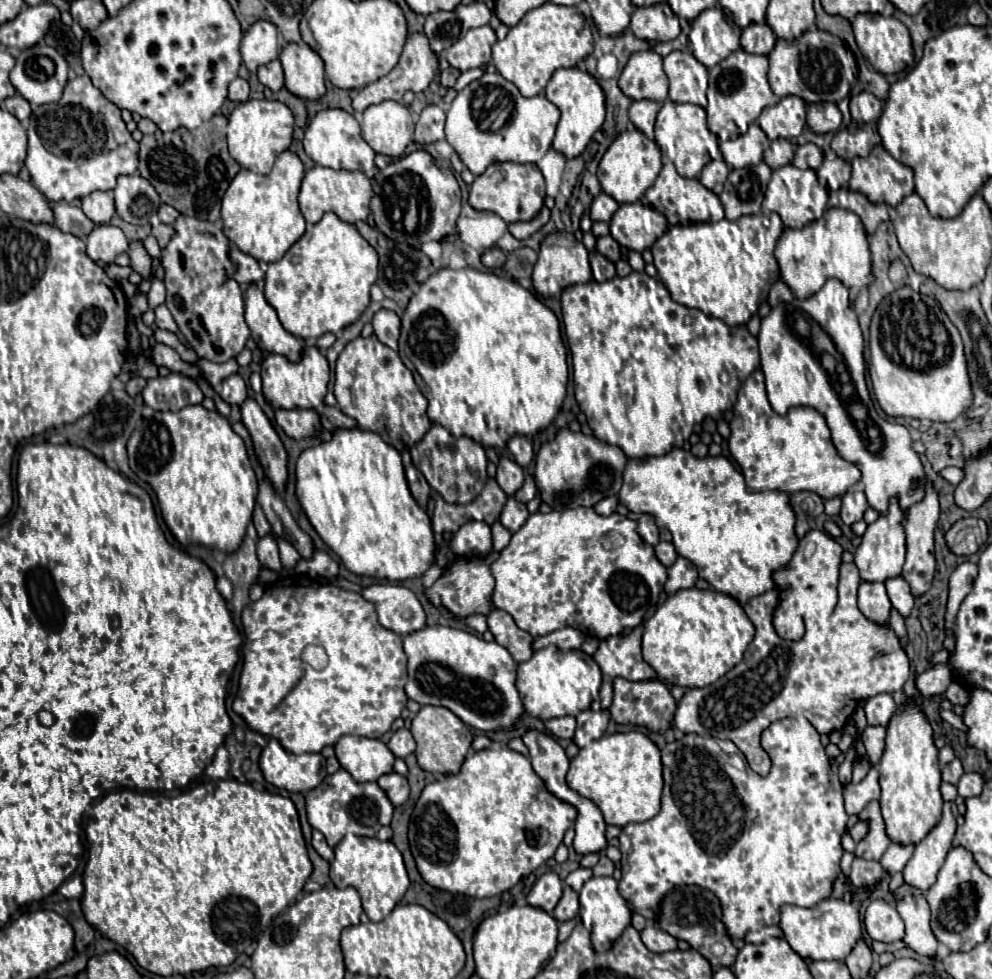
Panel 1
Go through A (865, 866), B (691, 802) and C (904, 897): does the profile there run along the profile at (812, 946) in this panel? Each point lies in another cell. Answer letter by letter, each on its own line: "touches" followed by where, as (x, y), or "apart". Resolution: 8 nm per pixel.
A: touches (865, 885)
B: touches (803, 907)
C: apart

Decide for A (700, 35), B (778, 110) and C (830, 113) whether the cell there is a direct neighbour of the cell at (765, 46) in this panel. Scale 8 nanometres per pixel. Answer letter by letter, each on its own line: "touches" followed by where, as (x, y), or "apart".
A: touches (740, 38)
B: apart
C: apart

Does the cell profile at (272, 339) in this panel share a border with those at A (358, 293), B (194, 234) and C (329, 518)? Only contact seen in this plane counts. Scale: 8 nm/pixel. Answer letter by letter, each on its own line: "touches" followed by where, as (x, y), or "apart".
A: touches (279, 319)
B: touches (244, 314)
C: apart

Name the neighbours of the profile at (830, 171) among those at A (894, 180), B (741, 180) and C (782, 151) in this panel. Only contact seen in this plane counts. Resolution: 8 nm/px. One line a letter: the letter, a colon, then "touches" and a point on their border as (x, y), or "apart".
A: touches (850, 173)
B: apart
C: apart

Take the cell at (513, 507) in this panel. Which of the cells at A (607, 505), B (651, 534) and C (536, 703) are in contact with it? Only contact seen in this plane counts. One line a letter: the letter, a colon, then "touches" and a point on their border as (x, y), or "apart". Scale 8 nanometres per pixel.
A: apart
B: apart
C: apart

